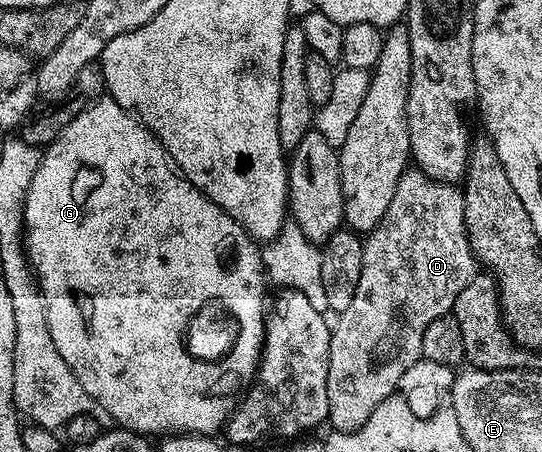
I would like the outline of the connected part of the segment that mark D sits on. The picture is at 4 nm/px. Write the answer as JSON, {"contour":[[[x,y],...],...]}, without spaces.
{"contour":[[[410,167],[406,169],[405,173],[399,179],[399,183],[397,184],[397,190],[395,191],[395,195],[391,199],[391,207],[387,207],[387,213],[374,227],[372,231],[364,238],[365,242],[365,250],[363,251],[363,272],[359,275],[359,287],[355,290],[355,299],[351,302],[351,307],[347,307],[347,311],[343,311],[336,318],[335,324],[332,326],[331,332],[329,334],[329,362],[327,363],[327,403],[329,404],[329,420],[328,424],[332,426],[334,430],[340,431],[342,433],[352,433],[354,429],[358,429],[359,427],[363,427],[363,423],[367,423],[367,419],[371,419],[371,411],[375,411],[375,407],[379,407],[379,403],[383,403],[383,399],[387,399],[388,397],[394,396],[398,392],[397,384],[399,383],[399,379],[403,375],[403,371],[407,371],[407,367],[411,367],[411,363],[415,363],[416,361],[422,360],[421,356],[421,348],[423,347],[423,331],[427,331],[427,323],[435,323],[435,319],[439,319],[440,317],[446,316],[452,310],[453,304],[455,303],[455,299],[459,295],[459,291],[463,291],[463,287],[467,287],[467,283],[471,283],[471,279],[473,278],[474,273],[478,272],[479,266],[477,263],[477,258],[473,256],[473,252],[471,251],[471,247],[469,246],[469,236],[467,235],[467,231],[465,230],[465,194],[462,192],[460,188],[456,184],[446,183],[444,181],[436,181],[435,179],[431,179],[427,176],[427,174],[421,172],[420,169],[416,167]]]}

